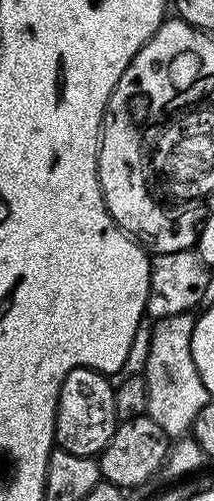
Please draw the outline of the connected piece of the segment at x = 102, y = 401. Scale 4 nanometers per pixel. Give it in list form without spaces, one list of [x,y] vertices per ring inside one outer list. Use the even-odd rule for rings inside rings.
[[[78,366],[64,380],[58,393],[58,411],[54,417],[54,440],[57,449],[72,452],[72,456],[101,455],[119,428],[116,412],[115,383],[101,370]]]

